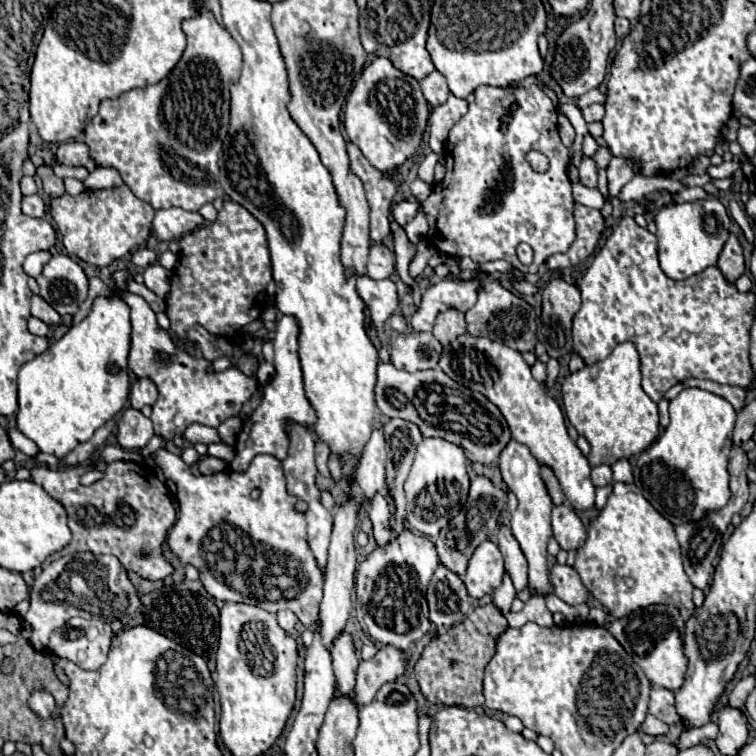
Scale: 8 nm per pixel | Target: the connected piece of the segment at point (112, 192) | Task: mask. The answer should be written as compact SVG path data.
M121 184L105 190L85 190L77 196L63 194L59 198L51 198L49 214L53 216L61 240L71 256L95 266L109 266L131 248L145 244L151 234L155 210L147 202L139 200L127 184Z

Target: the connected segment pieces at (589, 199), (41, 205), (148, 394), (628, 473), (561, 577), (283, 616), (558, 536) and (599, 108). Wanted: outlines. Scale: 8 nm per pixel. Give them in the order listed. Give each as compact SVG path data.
M573 186L573 200L591 208L601 210L603 208L603 194L597 188L587 186Z
M37 194L25 196L21 206L23 206L23 214L27 214L27 216L33 216L33 218L43 218L45 216L45 202Z
M137 380L133 386L131 386L131 396L129 396L129 402L135 410L141 410L143 406L147 404L153 404L157 400L157 388L151 380Z
M617 460L613 466L613 482L633 482L633 464L629 460Z
M555 564L551 568L551 584L553 584L555 596L559 596L569 606L579 606L579 604L587 602L587 598L589 598L587 588L581 584L581 578L577 576L577 572L571 566Z
M279 610L277 612L277 620L279 620L279 626L285 630L285 632L291 632L293 628L297 628L297 616L289 610Z
M567 504L553 506L551 524L553 524L553 536L563 550L577 550L585 544L587 530L571 506Z
M591 104L583 110L583 118L585 122L593 122L593 120L603 120L605 116L605 106L603 104Z

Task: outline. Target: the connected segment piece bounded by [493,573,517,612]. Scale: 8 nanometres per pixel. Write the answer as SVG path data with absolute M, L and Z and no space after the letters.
M505 573L501 588L497 588L497 590L493 592L493 604L495 604L501 612L509 612L511 602L513 602L515 596L517 596L517 592L515 592L515 588L513 588L513 584L511 584L511 578Z

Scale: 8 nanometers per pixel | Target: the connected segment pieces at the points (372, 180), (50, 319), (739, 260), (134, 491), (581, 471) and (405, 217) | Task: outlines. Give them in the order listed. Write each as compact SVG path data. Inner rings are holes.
M349 142L347 150L351 158L351 168L363 180L367 202L371 206L371 240L381 242L391 234L387 212L391 208L393 196L397 194L397 184L393 178L385 178L383 172L373 168L355 144Z
M33 296L31 298L31 314L39 320L43 320L49 326L57 326L61 324L61 316L41 298L41 296Z
M731 234L729 240L725 242L725 246L723 246L721 254L719 254L717 266L721 268L723 276L725 276L729 282L735 282L735 280L745 272L743 248L741 248L741 242L739 242L737 234Z
M111 462L105 468L105 476L91 486L83 486L79 482L79 470L75 466L49 468L45 464L37 464L31 474L33 482L41 484L65 506L69 528L73 532L73 542L51 556L45 564L65 554L91 552L113 554L127 572L137 572L147 580L163 580L173 574L173 566L163 558L163 542L167 540L169 528L175 524L177 512L165 484L157 480L147 464Z
M463 334L443 352L439 366L449 378L457 380L457 384L465 384L467 388L481 392L501 410L511 436L517 442L527 444L539 464L553 468L575 510L589 510L595 504L595 486L589 478L591 466L569 438L559 404L547 396L545 388L537 380L533 380L531 370L519 352L513 352L511 348L505 348L505 344L497 344L493 340Z
M403 200L403 202L397 202L393 206L393 218L399 226L405 226L415 214L417 214L417 202L409 202L409 200Z

